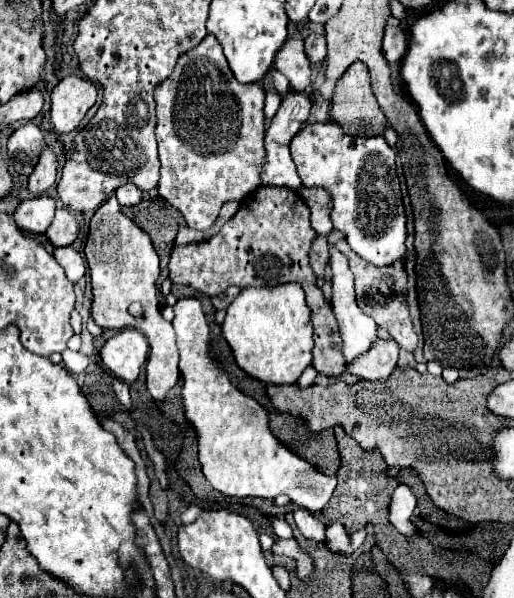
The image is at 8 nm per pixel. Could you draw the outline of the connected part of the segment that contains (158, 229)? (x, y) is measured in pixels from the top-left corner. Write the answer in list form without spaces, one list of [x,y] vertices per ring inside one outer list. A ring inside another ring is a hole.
[[[163,198],[139,202],[135,206],[125,206],[123,212],[151,236],[151,242],[153,242],[153,246],[161,258],[159,282],[165,280],[169,254],[173,250],[173,240],[177,236],[177,230],[181,226],[185,226],[181,212],[175,210],[171,204],[165,204]]]

